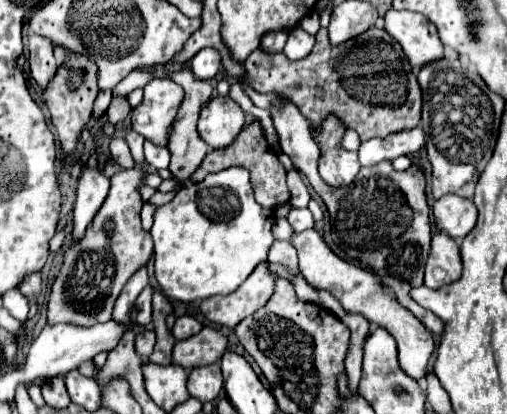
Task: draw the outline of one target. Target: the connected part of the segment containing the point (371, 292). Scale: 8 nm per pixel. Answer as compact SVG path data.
M308 229L308 231L300 231L300 233L292 233L290 243L296 247L298 251L298 259L300 259L300 273L304 275L304 279L308 281L308 285L320 289L320 291L328 291L330 295L334 295L340 305L344 307L346 313L354 313L354 315L362 315L366 317L374 327L382 327L386 329L398 343L398 357L400 357L400 367L412 377L412 379L422 379L426 373L426 365L428 359L434 351L434 339L432 333L406 309L402 307L392 293L382 285L382 281L372 273L366 271L362 267L350 265L344 259L340 259L322 239L322 235L316 229Z

